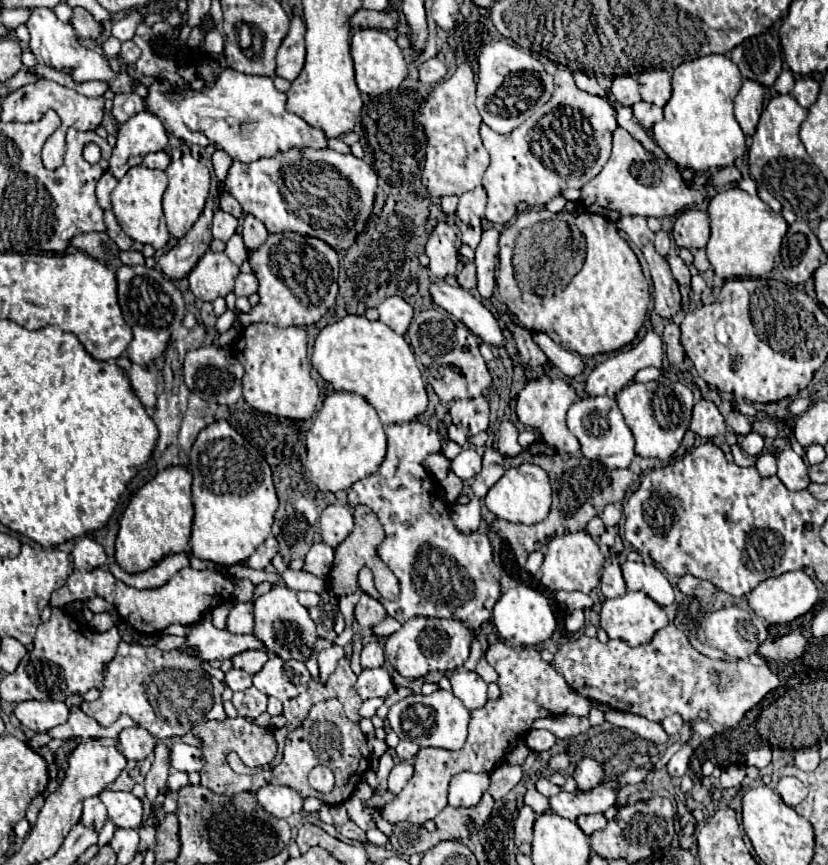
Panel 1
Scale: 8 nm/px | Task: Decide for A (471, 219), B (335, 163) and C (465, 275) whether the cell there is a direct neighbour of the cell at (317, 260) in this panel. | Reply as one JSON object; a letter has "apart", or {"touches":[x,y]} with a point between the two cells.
{"A":"apart","B":{"touches":[307,234]},"C":"apart"}

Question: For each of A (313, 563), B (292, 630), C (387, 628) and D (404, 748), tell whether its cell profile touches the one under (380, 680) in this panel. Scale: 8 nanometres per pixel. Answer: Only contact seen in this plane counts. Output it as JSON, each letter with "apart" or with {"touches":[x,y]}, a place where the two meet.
{"A":"apart","B":"apart","C":"apart","D":"apart"}

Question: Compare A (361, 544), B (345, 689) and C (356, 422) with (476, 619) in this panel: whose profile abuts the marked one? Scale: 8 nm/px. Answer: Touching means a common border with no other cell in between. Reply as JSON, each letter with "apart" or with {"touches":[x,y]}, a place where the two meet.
{"A":{"touches":[384,537]},"B":"apart","C":{"touches":[379,464]}}

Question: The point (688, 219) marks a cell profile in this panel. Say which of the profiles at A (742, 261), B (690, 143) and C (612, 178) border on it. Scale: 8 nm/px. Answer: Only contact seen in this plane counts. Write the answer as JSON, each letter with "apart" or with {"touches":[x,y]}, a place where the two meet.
{"A":{"touches":[710,229]},"B":"apart","C":{"touches":[683,210]}}

